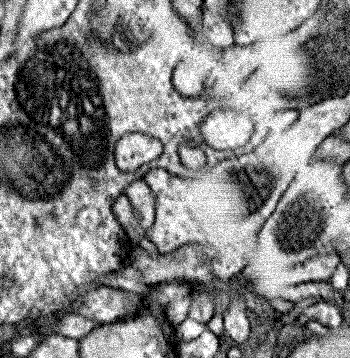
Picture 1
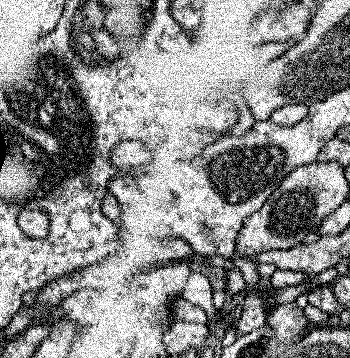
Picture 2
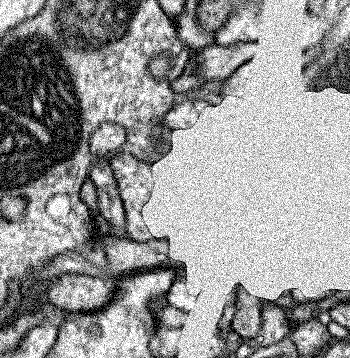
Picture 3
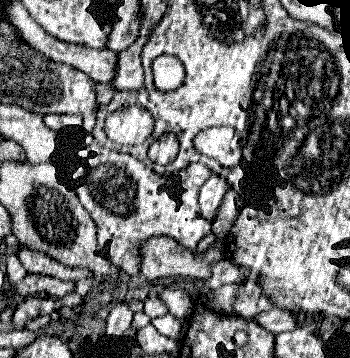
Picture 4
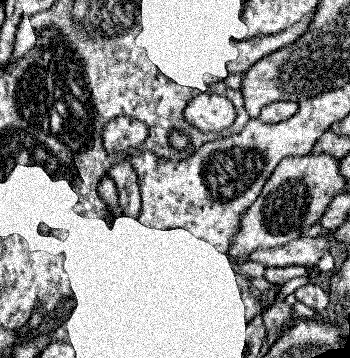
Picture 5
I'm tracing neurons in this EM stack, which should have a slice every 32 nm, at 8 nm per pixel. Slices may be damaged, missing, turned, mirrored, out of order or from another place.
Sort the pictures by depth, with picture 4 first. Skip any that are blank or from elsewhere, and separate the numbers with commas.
4, 1, 5, 3, 2

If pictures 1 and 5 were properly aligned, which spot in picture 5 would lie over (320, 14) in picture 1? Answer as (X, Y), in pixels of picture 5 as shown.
(319, 8)

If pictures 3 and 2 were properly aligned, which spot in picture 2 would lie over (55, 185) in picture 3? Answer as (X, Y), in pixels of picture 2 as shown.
(73, 200)

